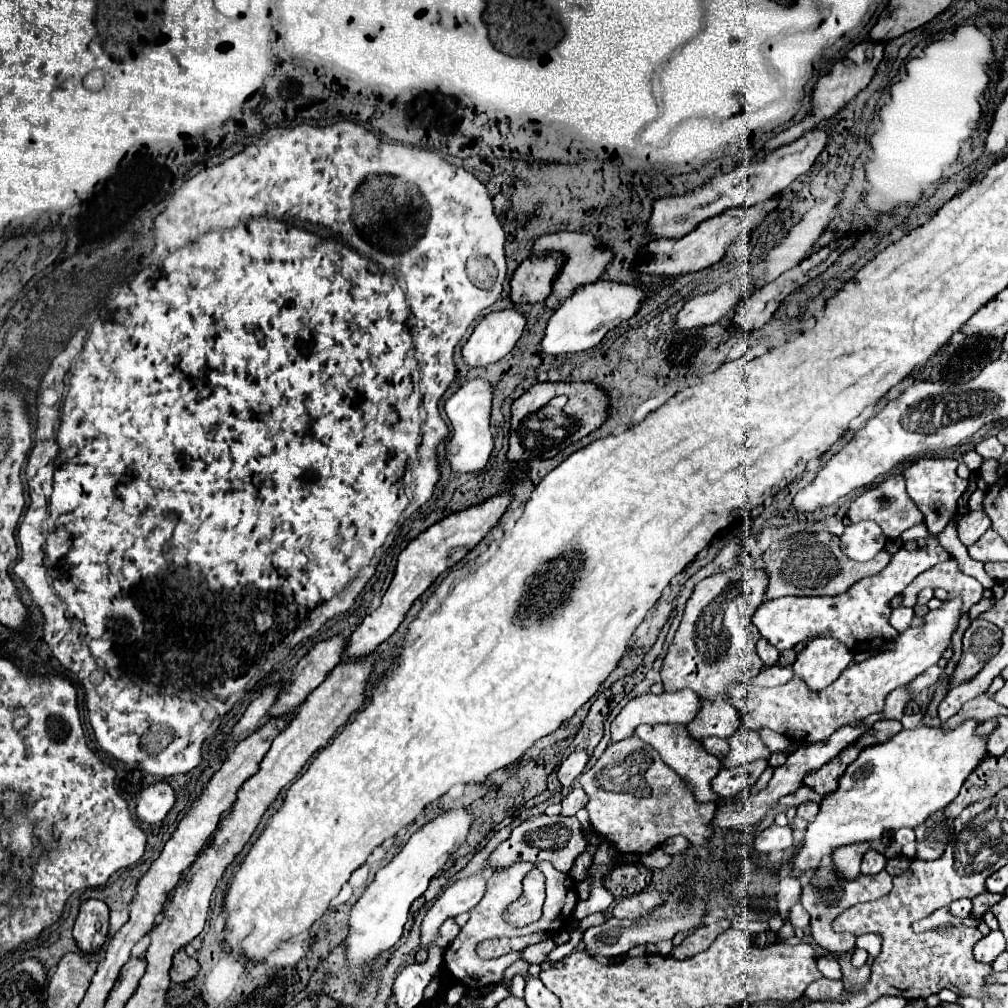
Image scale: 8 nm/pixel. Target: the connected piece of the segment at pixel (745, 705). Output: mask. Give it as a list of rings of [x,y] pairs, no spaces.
[[[958,599],[944,601],[940,609],[930,611],[924,617],[920,629],[906,629],[894,641],[896,647],[880,651],[866,661],[852,663],[844,673],[826,689],[812,691],[800,677],[792,677],[788,683],[778,687],[758,687],[752,683],[732,683],[726,689],[726,701],[736,707],[742,725],[750,731],[770,729],[786,735],[794,743],[818,743],[828,739],[836,729],[844,725],[860,723],[872,713],[880,713],[884,699],[890,691],[910,683],[916,675],[932,667],[950,645],[950,637],[958,625]]]

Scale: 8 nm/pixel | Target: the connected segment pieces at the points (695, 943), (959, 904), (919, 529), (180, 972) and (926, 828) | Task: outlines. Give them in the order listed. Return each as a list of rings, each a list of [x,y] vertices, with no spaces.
[[[720,919],[718,923],[712,923],[712,925],[704,925],[704,927],[698,927],[694,933],[690,933],[682,945],[674,947],[672,949],[672,957],[674,959],[686,959],[686,957],[692,957],[696,955],[698,951],[706,951],[710,947],[710,943],[720,935],[724,933],[726,929],[730,929],[730,921],[728,919]]]
[[[958,899],[958,901],[950,903],[950,913],[958,915],[960,919],[968,917],[970,911],[972,911],[972,899]]]
[[[918,523],[918,525],[914,525],[914,527],[910,527],[910,529],[906,529],[904,533],[902,533],[902,541],[920,541],[920,539],[926,539],[926,525],[924,523]]]
[[[180,949],[174,955],[174,965],[170,969],[170,979],[172,979],[172,983],[180,983],[182,985],[182,983],[194,979],[198,975],[198,969],[200,969],[198,961],[192,959],[192,957],[188,957],[186,951]]]
[[[936,811],[914,831],[916,831],[916,843],[918,843],[916,857],[924,861],[932,861],[944,853],[948,843],[952,843],[954,819],[946,817],[942,811]]]

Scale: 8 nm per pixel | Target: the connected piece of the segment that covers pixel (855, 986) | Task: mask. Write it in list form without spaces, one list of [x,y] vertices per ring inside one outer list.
[[[854,949],[846,951],[846,953],[834,953],[834,957],[838,959],[841,970],[844,974],[842,982],[847,992],[859,991],[866,983],[869,982],[871,970],[867,964],[858,968],[855,968],[851,964],[852,955],[854,955]]]

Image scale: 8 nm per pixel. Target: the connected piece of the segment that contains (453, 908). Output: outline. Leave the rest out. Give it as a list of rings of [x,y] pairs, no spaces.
[[[482,873],[458,879],[448,889],[444,889],[424,917],[420,947],[428,947],[436,939],[438,927],[446,919],[456,917],[458,913],[466,913],[474,905],[478,905],[484,893],[486,893],[486,881]]]

